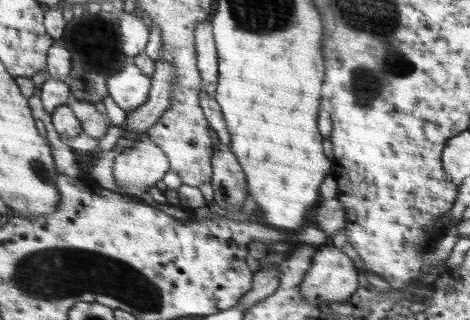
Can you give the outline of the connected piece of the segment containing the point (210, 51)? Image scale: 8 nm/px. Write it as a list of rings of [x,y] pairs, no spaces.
[[[207,18],[204,22],[200,22],[195,30],[195,49],[198,51],[200,74],[213,91],[218,82],[217,50],[213,39],[213,28],[209,22],[210,18]]]

